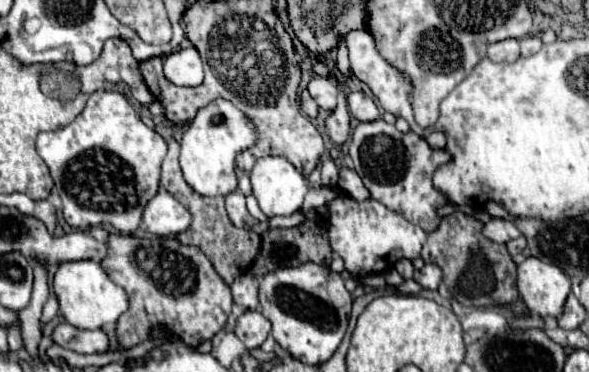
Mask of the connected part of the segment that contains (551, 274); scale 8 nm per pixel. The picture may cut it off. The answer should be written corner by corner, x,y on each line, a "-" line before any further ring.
527,257
517,267
517,289
531,313
559,317
571,293
571,281
555,265
543,263
537,257

